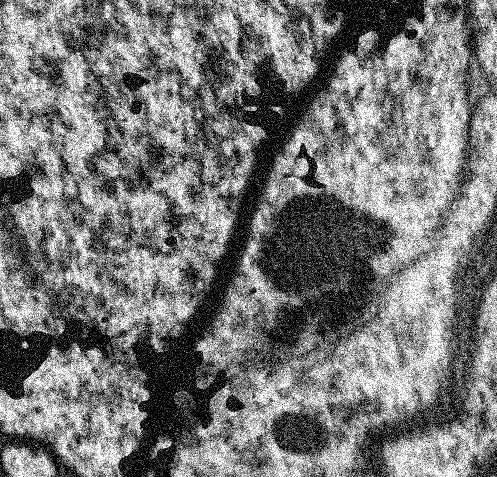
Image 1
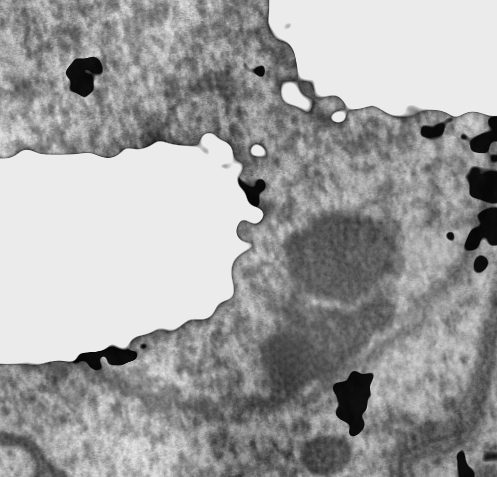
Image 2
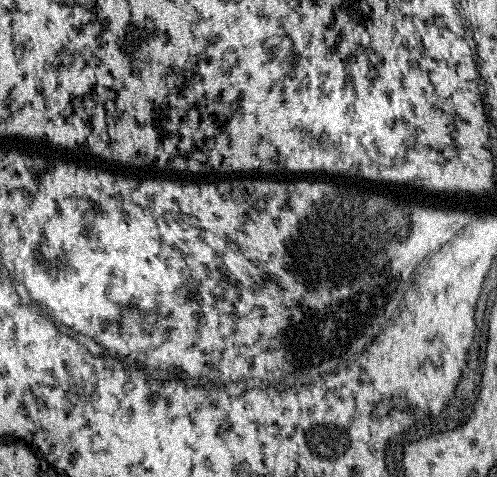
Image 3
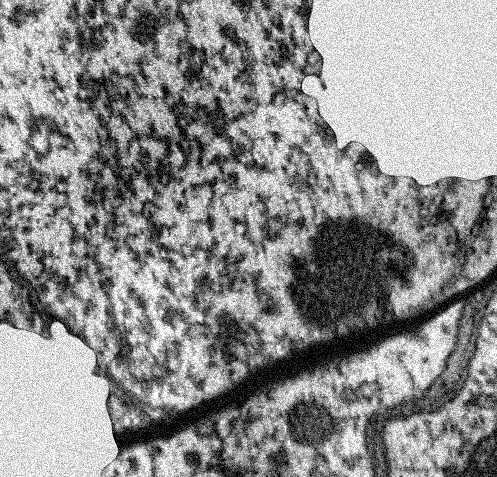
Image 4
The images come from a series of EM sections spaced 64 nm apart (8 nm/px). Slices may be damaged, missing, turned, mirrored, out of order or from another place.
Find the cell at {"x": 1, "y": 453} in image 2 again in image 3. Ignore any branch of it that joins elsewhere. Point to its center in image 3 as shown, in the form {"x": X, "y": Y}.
{"x": 11, "y": 466}

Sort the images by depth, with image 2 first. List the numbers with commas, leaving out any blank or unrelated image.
2, 3, 4, 1

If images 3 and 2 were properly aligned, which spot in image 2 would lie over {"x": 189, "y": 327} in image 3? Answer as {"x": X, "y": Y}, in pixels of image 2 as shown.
{"x": 176, "y": 350}

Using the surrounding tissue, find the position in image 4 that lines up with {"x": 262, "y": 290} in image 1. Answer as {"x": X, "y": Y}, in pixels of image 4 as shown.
{"x": 295, "y": 326}

